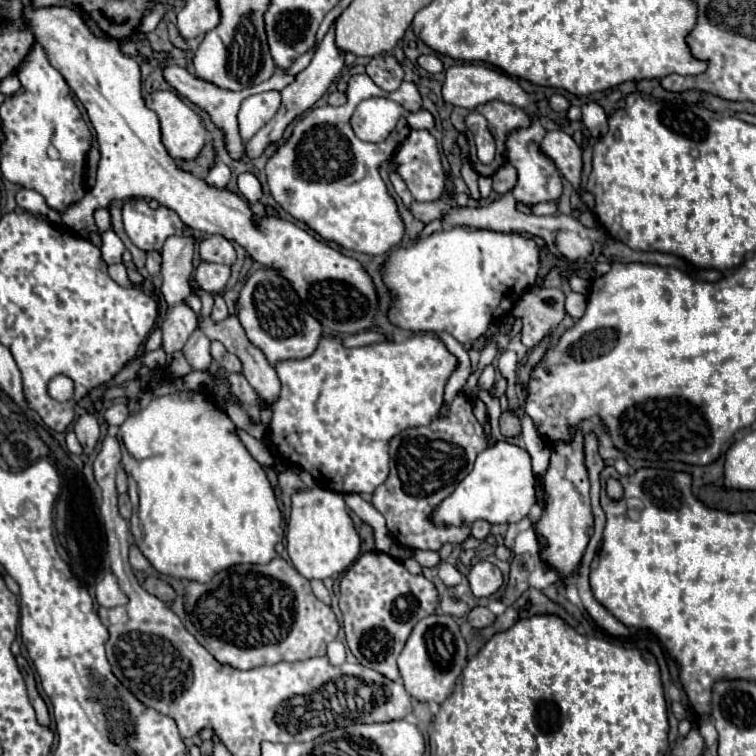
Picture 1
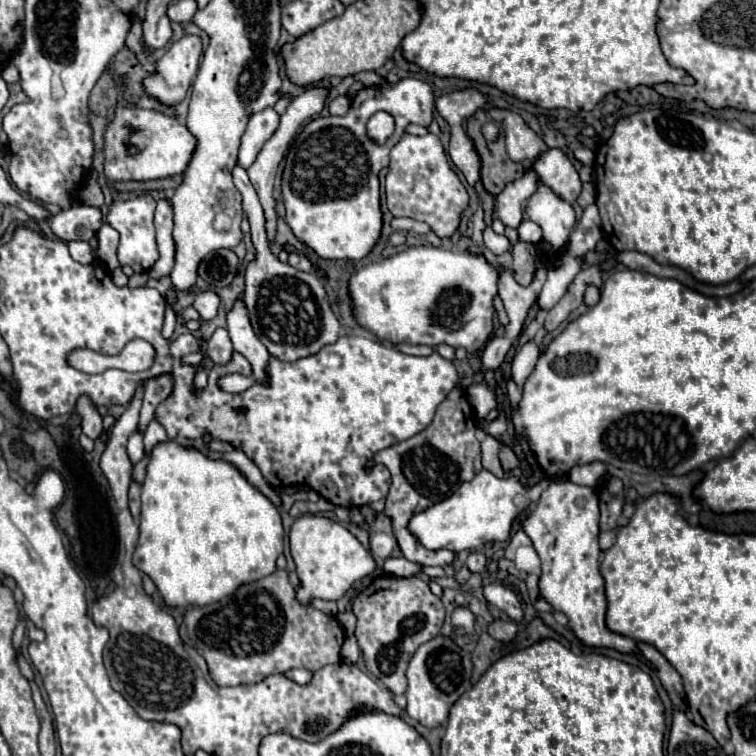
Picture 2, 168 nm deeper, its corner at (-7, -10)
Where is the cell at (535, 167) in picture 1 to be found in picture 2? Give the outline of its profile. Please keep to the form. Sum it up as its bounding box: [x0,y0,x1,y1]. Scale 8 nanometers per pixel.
[525,182,575,254]

